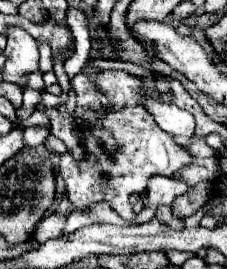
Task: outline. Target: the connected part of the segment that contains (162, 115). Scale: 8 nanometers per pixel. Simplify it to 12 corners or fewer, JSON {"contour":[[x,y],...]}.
{"contour":[[144,100],[158,126],[194,136],[194,116],[176,104]]}

